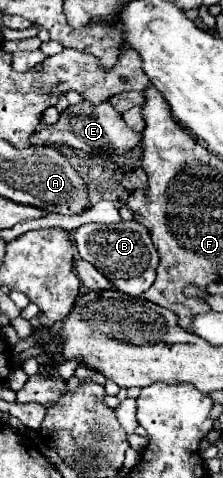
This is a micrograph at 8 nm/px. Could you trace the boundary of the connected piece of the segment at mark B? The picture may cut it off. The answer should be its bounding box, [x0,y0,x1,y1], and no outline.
[74,220,160,296]

